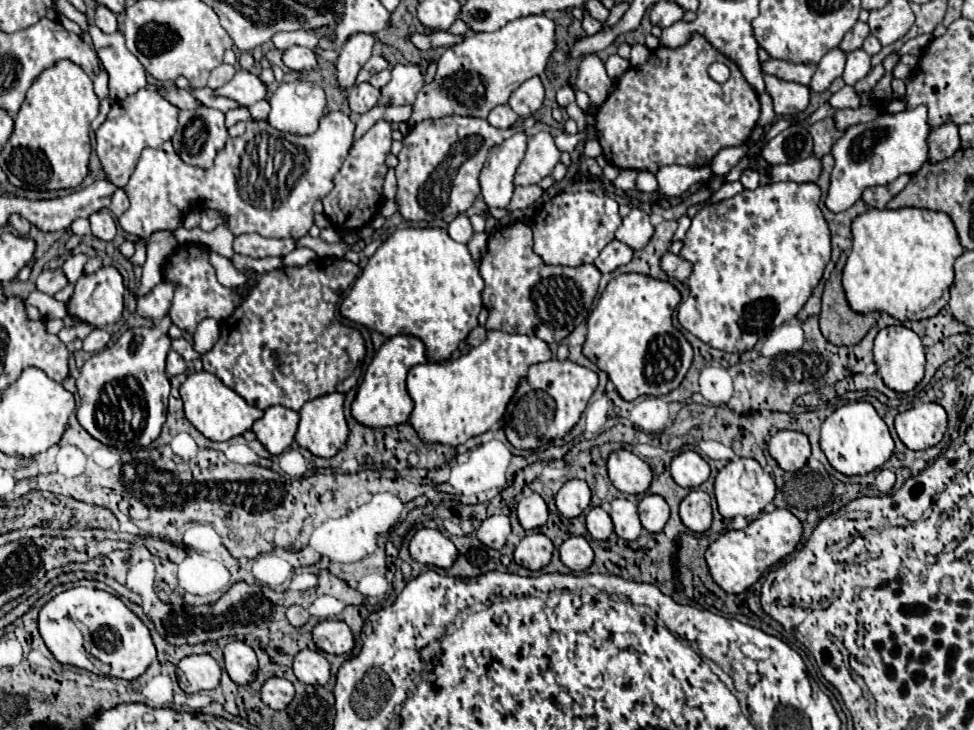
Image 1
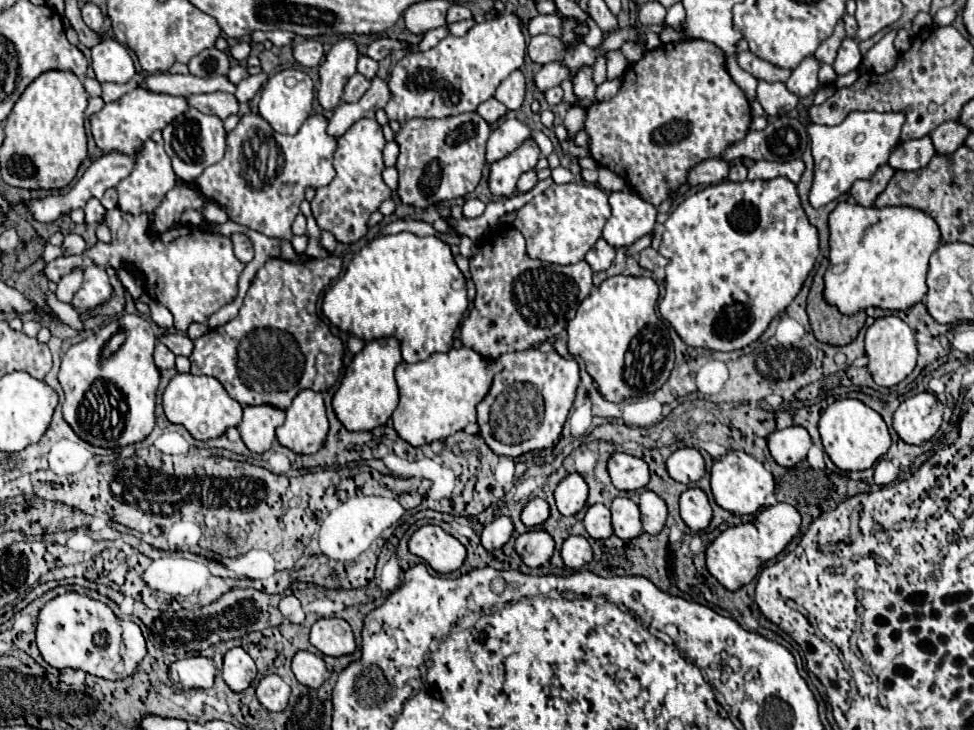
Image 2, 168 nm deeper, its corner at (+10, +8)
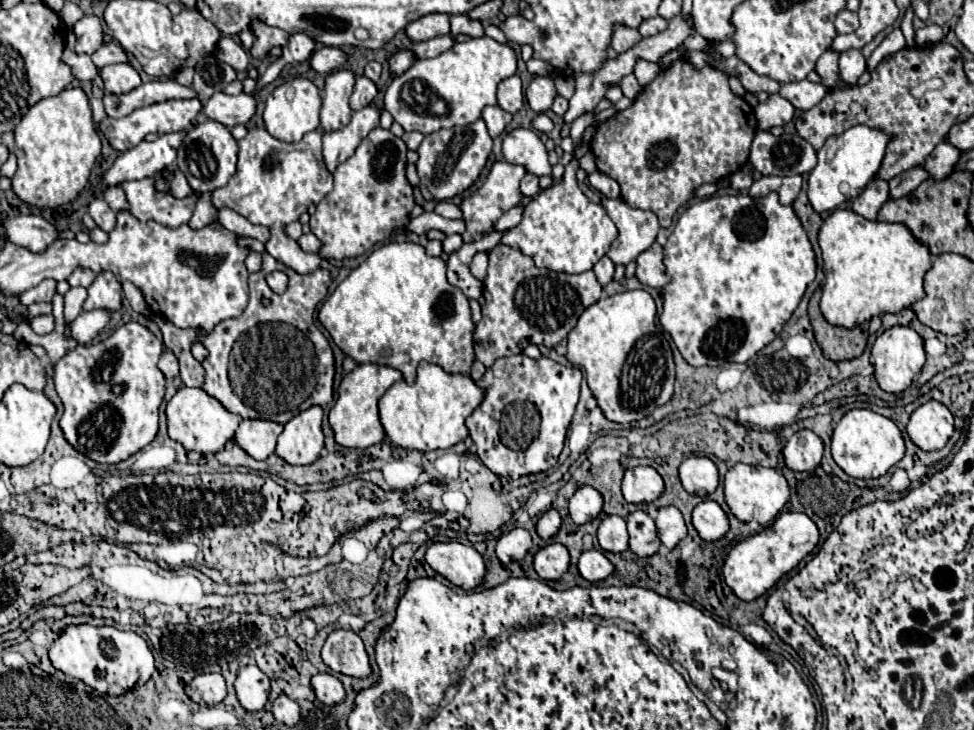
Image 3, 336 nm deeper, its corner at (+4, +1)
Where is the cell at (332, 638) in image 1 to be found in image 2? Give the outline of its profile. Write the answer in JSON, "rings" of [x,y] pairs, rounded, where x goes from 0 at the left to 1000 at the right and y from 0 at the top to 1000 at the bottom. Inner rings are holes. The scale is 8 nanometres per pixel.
{"rings":[[[329,847],[322,852],[318,863],[318,879],[331,896],[351,899],[361,896],[366,890],[361,860],[351,847]]]}

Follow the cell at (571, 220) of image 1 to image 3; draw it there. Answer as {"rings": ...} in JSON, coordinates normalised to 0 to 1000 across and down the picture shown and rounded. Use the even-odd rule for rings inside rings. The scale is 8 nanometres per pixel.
{"rings":[[[577,245],[563,259],[556,259],[540,281],[536,303],[524,314],[515,333],[542,349],[550,366],[561,366],[577,374],[598,374],[622,349],[628,330],[634,325],[630,303],[616,278],[608,278],[591,253],[589,245]]]}

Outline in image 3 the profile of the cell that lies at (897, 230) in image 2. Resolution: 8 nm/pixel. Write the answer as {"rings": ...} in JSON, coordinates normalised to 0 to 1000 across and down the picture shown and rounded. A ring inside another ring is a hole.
{"rings":[[[858,286],[852,297],[846,300],[846,308],[842,311],[840,319],[840,333],[846,358],[846,390],[842,407],[842,426],[852,445],[877,451],[899,432],[922,429],[949,407],[947,385],[949,385],[949,374],[957,363],[955,344],[938,327],[932,311],[924,305],[891,303],[879,295],[875,286]]]}

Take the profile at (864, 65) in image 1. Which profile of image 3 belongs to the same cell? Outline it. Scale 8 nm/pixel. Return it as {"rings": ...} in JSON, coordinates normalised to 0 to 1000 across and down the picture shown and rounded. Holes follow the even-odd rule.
{"rings":[[[881,67],[862,73],[862,108],[869,114],[879,114],[889,95],[889,81]]]}

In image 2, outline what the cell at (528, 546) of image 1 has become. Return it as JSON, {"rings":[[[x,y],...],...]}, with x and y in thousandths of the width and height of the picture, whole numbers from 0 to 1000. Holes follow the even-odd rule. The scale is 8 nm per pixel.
{"rings":[[[544,726],[530,737],[528,753],[540,775],[552,778],[565,767],[569,756],[569,740],[561,726]]]}

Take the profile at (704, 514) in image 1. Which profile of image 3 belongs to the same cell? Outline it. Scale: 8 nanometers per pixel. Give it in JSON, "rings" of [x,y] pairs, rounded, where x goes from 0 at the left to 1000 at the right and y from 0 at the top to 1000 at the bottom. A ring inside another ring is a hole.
{"rings":[[[723,684],[721,689],[715,692],[710,703],[710,716],[723,741],[737,741],[749,725],[747,705],[731,684]]]}

